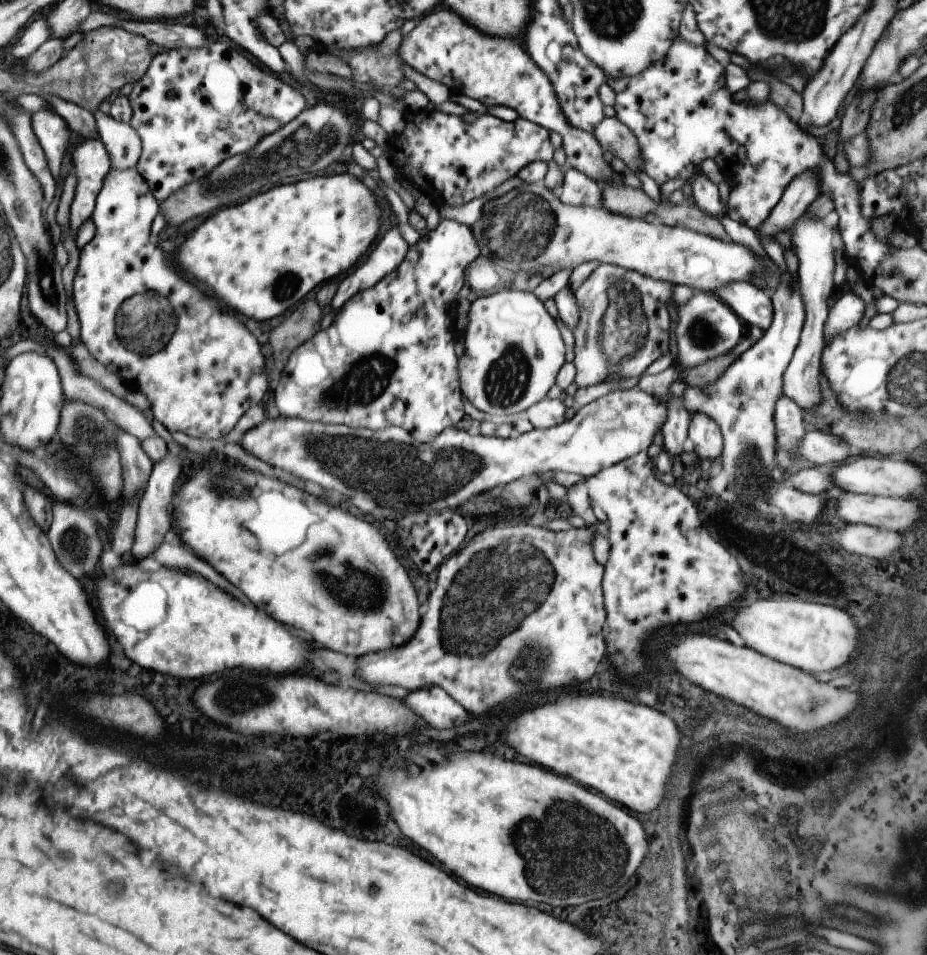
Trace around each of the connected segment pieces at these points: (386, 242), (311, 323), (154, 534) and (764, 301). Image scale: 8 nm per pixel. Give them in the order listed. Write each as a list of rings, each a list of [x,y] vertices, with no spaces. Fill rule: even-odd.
[[[393,222],[391,228],[375,242],[373,250],[367,253],[367,258],[339,282],[329,304],[329,310],[338,311],[351,296],[375,286],[385,274],[393,272],[405,258],[407,248],[407,243],[397,230],[397,222]]]
[[[307,298],[278,326],[271,329],[271,336],[268,338],[270,356],[273,356],[273,362],[279,370],[287,360],[283,350],[291,352],[301,344],[301,340],[309,340],[319,330],[321,309],[315,299]]]
[[[169,442],[166,444],[167,454],[159,460],[159,462],[153,463],[153,470],[149,474],[147,484],[141,492],[141,498],[139,498],[139,514],[137,514],[137,526],[135,526],[135,538],[133,538],[133,546],[131,546],[131,554],[135,558],[147,558],[149,554],[153,554],[157,550],[158,546],[166,539],[169,539],[171,535],[171,516],[170,508],[173,502],[173,484],[175,480],[180,476],[186,449],[177,444]]]
[[[729,282],[723,288],[715,290],[715,296],[726,304],[737,318],[742,318],[745,323],[758,326],[761,331],[765,331],[771,322],[772,304],[770,298],[763,294],[763,289],[759,289],[749,282]]]

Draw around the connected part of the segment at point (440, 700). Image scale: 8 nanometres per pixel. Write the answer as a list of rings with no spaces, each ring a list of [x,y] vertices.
[[[437,686],[429,690],[409,692],[401,702],[433,728],[451,728],[467,718],[465,709]]]

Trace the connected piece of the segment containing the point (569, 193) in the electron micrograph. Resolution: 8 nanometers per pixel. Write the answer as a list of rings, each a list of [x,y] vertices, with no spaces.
[[[566,168],[562,176],[561,192],[559,200],[569,206],[601,207],[601,189],[592,178],[577,172],[572,168]]]

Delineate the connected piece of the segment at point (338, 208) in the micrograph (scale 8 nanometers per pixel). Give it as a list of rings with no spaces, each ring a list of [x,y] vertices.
[[[349,173],[317,175],[289,186],[269,188],[243,204],[210,213],[211,216],[177,248],[175,258],[189,276],[217,298],[219,306],[239,312],[245,318],[267,322],[283,314],[323,280],[329,281],[347,272],[367,251],[381,225],[381,208],[378,208],[380,205],[377,205],[374,195],[361,180]]]

